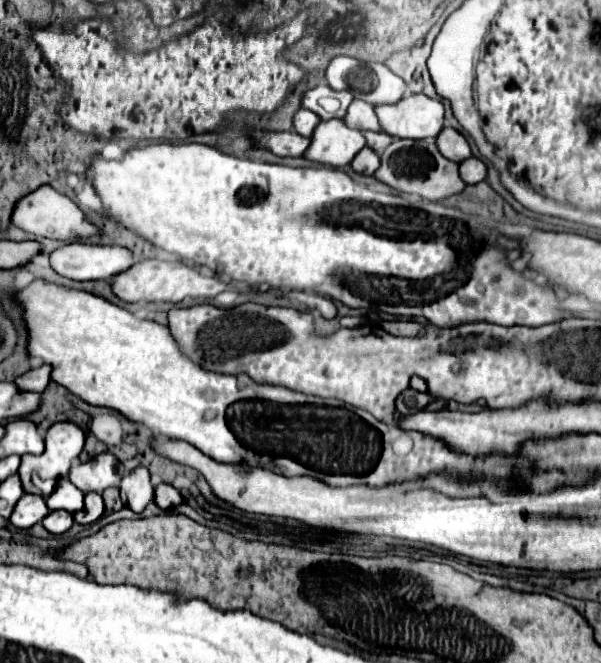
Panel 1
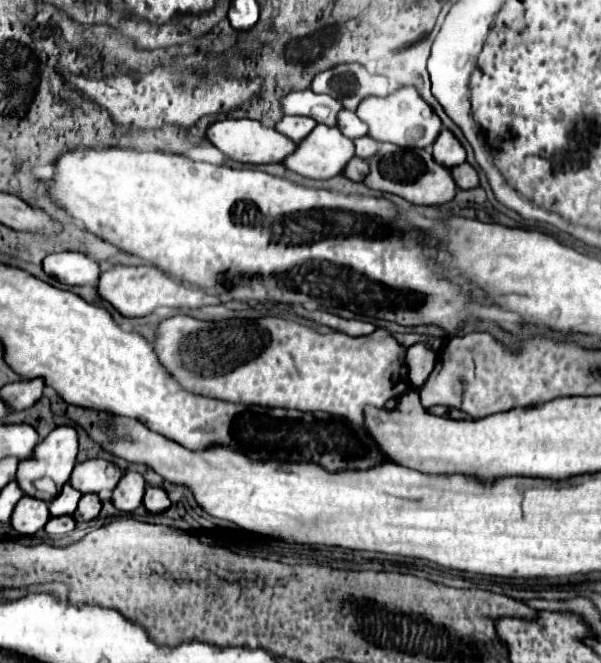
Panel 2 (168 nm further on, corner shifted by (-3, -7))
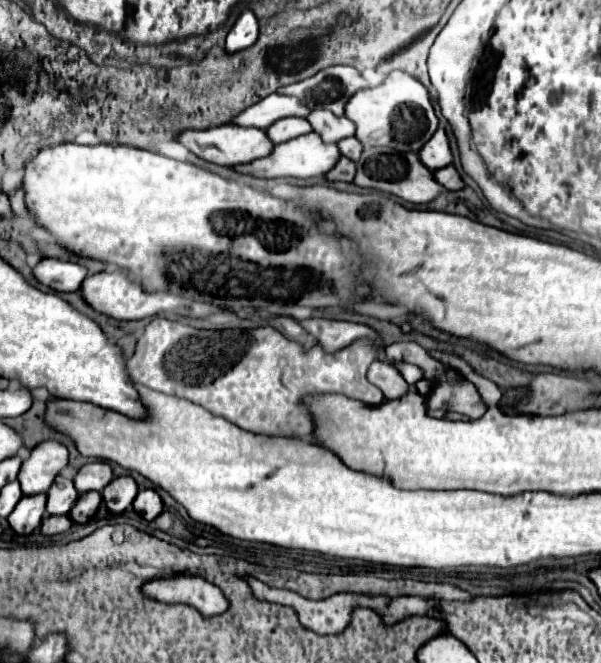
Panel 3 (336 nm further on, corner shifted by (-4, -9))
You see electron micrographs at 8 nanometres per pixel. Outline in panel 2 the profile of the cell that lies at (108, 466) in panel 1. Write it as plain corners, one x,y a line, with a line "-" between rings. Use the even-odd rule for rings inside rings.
95,458
85,460
73,468
73,474
69,478
69,484
79,490
81,494
99,494
101,490
113,490
117,482
121,480
123,472
109,460

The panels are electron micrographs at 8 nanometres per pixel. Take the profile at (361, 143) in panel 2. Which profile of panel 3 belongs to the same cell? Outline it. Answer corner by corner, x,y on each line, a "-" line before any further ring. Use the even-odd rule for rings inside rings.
352,136
352,138
344,138
344,140
338,142
338,146
340,146
342,156
358,162
358,158
360,158
360,154
362,154
362,144
360,144
358,138
354,138
354,136

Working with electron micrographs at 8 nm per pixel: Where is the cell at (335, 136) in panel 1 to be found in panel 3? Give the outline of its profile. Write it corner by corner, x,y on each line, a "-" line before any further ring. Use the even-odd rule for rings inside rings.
310,132
304,136
298,136
290,142
282,142
276,146
276,150
268,158
260,158
256,162
250,162
250,166
234,166
238,172
252,174
258,178
282,178
282,176
294,176
294,178
316,178
316,176
326,176
332,166
338,164
342,152
338,144
326,144
320,134

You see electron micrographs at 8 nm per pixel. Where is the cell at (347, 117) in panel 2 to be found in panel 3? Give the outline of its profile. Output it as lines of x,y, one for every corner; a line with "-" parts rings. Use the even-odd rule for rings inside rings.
324,108
314,110
308,116
308,122
312,124
314,132
318,132
324,138
324,142
340,142
356,134
356,124
352,124
352,120
348,120
346,116
338,118
330,110
324,110

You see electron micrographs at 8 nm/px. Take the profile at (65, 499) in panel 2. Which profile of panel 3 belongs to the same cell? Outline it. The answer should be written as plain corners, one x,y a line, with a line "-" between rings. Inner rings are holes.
58,476
52,488
46,492
46,496
48,496
46,506
48,514
68,514
68,510
72,510
72,506
78,500
78,490
74,488
72,480

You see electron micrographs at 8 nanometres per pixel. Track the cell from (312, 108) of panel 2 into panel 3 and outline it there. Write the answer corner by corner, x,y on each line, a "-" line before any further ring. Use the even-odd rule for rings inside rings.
274,92
274,94
266,96
264,100
260,100
258,104
246,108
242,114
238,114
238,118
232,120
232,124
254,126
254,128
266,130
268,126
272,126
280,118
288,118
288,116
306,118
310,112
312,110
308,106
304,106
298,98

